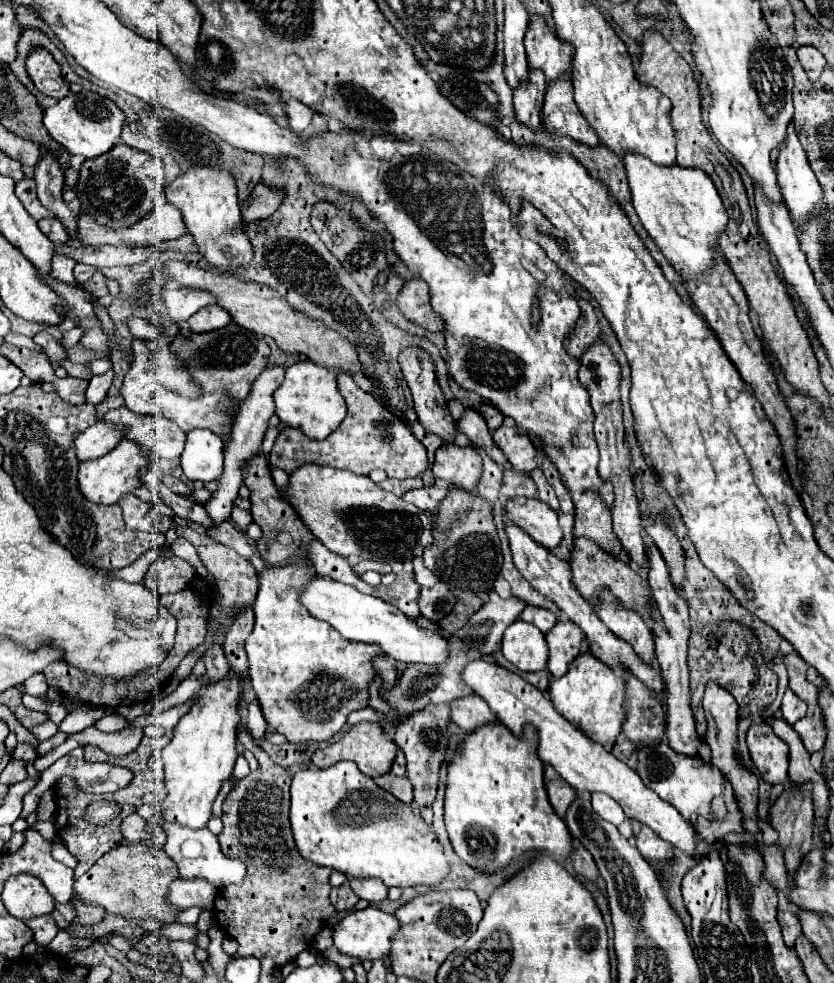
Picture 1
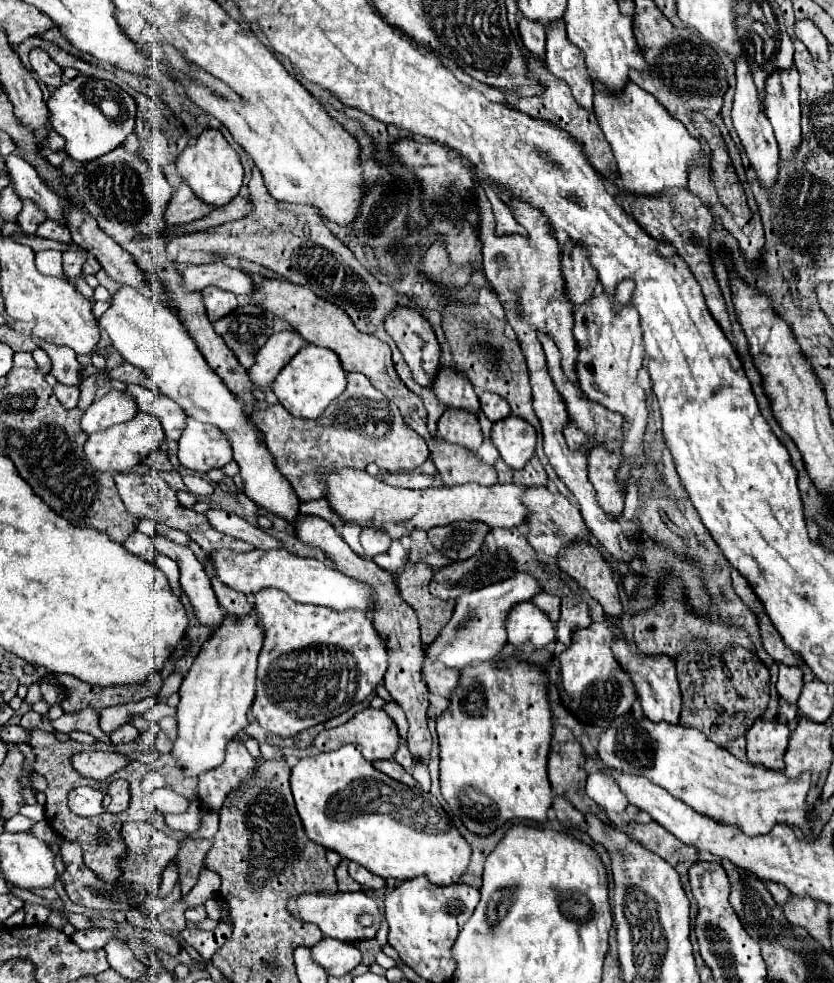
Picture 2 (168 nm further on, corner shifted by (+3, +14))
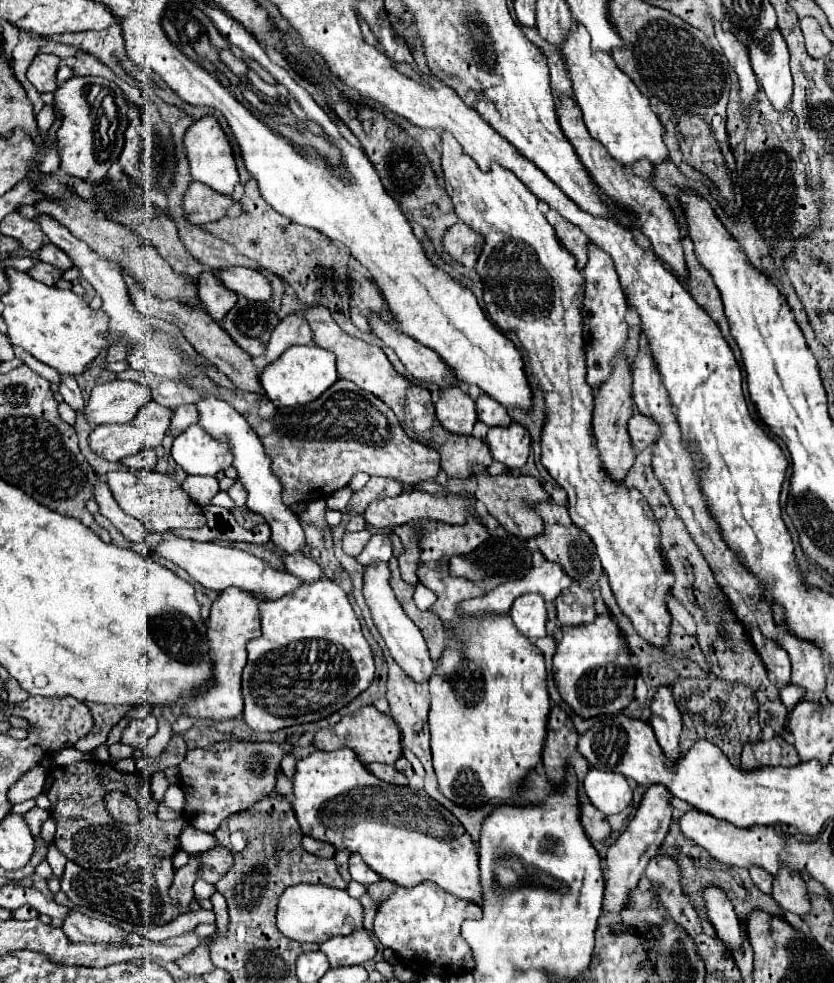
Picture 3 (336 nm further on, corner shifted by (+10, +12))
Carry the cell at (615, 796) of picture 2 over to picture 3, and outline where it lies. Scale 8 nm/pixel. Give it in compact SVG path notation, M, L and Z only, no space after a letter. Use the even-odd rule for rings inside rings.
M590 768L584 778L584 792L602 814L620 814L632 802L632 786L618 772Z

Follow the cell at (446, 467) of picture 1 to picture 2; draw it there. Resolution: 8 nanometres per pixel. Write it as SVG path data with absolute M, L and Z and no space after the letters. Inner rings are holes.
M447 408L445 414L437 422L437 436L441 436L445 442L461 444L469 448L471 452L481 446L483 434L479 428L479 416L469 414L467 410L451 410Z

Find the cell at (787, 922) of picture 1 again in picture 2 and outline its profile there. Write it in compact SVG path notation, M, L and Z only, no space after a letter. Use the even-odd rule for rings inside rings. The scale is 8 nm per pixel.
M765 882L765 886L767 886L767 890L771 892L771 896L773 896L773 900L777 902L777 904L785 904L787 900L789 900L789 896L791 896L791 892L785 888L785 886L779 886L777 882Z

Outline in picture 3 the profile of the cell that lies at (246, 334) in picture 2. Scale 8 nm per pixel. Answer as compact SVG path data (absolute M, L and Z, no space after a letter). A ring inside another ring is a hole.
M238 298L236 306L222 320L222 328L228 336L252 358L262 356L268 344L268 336L278 324L278 316L262 302Z

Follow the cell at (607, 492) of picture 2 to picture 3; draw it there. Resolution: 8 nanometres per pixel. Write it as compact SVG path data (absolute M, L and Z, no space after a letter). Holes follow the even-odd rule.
M620 356L620 360L616 360L616 372L612 374L612 380L608 380L608 384L604 384L604 388L600 388L600 392L594 396L594 438L600 450L600 464L606 476L618 484L624 482L636 456L626 430L626 422L632 416L632 406L632 374L628 362Z

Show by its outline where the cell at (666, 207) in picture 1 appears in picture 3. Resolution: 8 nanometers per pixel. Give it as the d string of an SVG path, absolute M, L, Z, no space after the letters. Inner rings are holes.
M576 26L564 42L564 56L568 60L574 100L582 110L584 124L592 138L596 138L608 154L624 166L632 166L648 158L654 166L668 158L664 144L664 124L652 112L648 98L634 86L634 82L616 66L606 52L592 52L588 32Z

